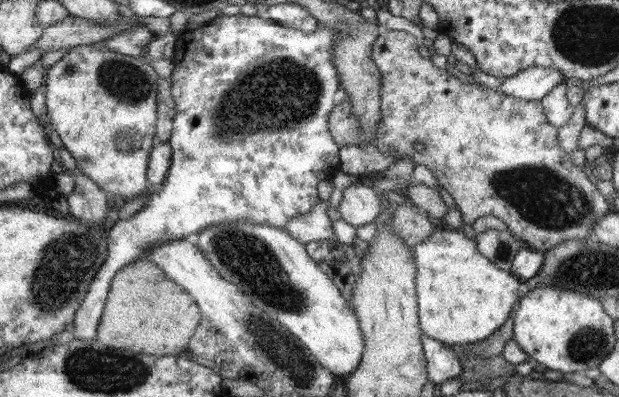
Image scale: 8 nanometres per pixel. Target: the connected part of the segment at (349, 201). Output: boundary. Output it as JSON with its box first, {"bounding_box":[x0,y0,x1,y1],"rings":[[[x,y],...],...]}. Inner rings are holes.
{"bounding_box":[339,183,382,228],"rings":[[[355,183],[343,191],[342,201],[339,204],[339,213],[343,221],[358,228],[367,223],[373,223],[381,213],[382,198],[372,187]]]}

